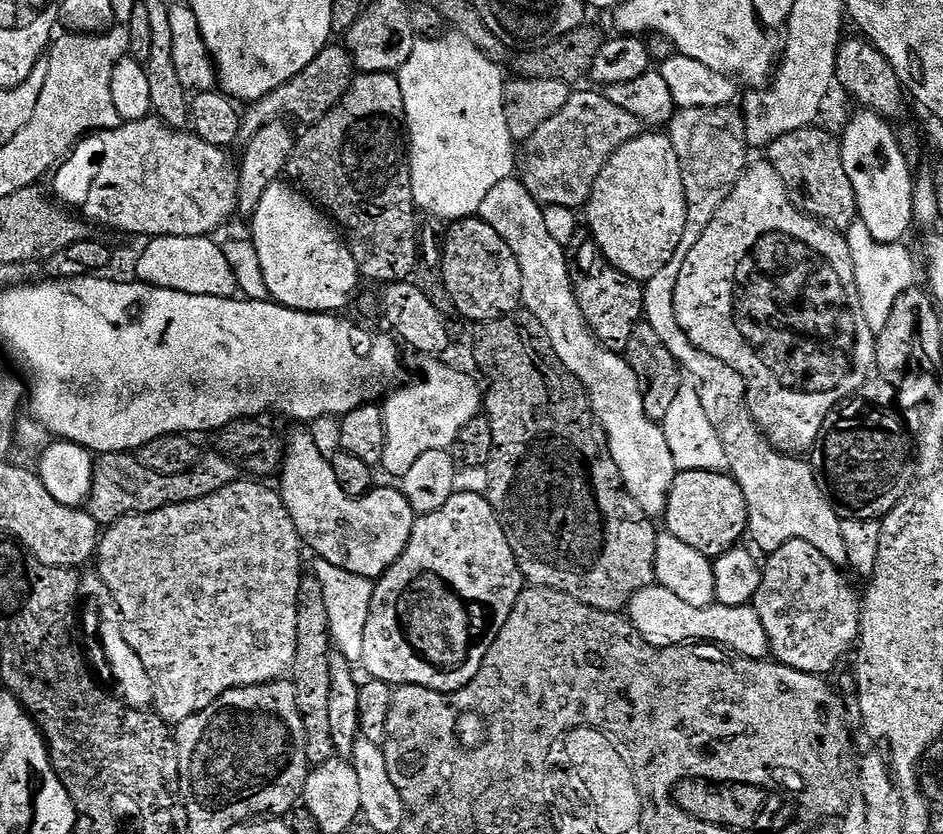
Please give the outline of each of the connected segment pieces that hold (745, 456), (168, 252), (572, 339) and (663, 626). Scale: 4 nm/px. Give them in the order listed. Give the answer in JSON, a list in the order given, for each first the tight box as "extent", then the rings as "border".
[{"extent":[643,107,847,565],"border":[[[735,107],[727,108],[682,108],[677,111],[672,123],[667,125],[666,135],[674,142],[678,162],[682,166],[682,186],[686,190],[686,230],[676,253],[643,285],[644,316],[654,326],[658,336],[665,342],[673,342],[672,355],[682,365],[683,371],[692,375],[696,396],[700,399],[699,411],[710,418],[710,426],[726,450],[726,462],[730,475],[742,486],[748,507],[748,532],[750,540],[761,553],[770,554],[791,540],[810,542],[827,551],[835,564],[847,565],[846,546],[842,542],[841,519],[832,508],[832,503],[822,494],[807,459],[779,452],[768,443],[768,437],[760,431],[752,412],[748,409],[748,398],[744,390],[744,378],[726,362],[696,348],[686,330],[679,322],[675,310],[675,290],[688,249],[702,238],[706,226],[714,222],[714,214],[730,198],[734,186],[744,177],[750,167],[748,152],[750,145],[744,129],[744,117]]]},{"extent":[135,236,238,297],"border":[[[158,236],[149,239],[136,260],[135,279],[153,284],[155,288],[178,290],[191,296],[235,297],[238,289],[234,270],[230,270],[230,262],[226,262],[223,247],[214,241],[207,236]]]},{"extent":[478,178,678,517],"border":[[[513,178],[498,182],[498,186],[494,186],[494,190],[490,190],[490,194],[486,194],[486,199],[484,199],[482,202],[478,216],[479,219],[486,221],[490,226],[494,226],[494,231],[498,234],[502,234],[502,242],[506,242],[506,246],[510,246],[510,250],[514,250],[514,258],[518,258],[518,270],[522,270],[523,307],[526,309],[526,311],[528,311],[528,313],[530,313],[531,316],[538,318],[538,322],[542,322],[542,326],[546,326],[546,334],[550,334],[550,342],[554,342],[554,350],[558,354],[558,358],[562,358],[562,362],[566,366],[566,370],[570,370],[570,374],[575,376],[576,379],[580,381],[580,385],[582,385],[585,392],[588,393],[588,400],[592,403],[592,411],[596,413],[596,419],[600,421],[600,424],[604,428],[604,433],[606,434],[608,445],[610,446],[610,454],[618,466],[624,487],[627,488],[628,493],[632,495],[634,500],[638,502],[640,506],[642,506],[642,510],[648,515],[648,517],[663,517],[664,507],[668,501],[668,491],[670,490],[670,486],[674,482],[674,478],[676,477],[678,471],[676,463],[674,462],[674,454],[670,454],[670,442],[668,441],[669,433],[667,431],[663,432],[663,430],[660,429],[663,427],[661,427],[657,421],[651,420],[646,414],[646,410],[644,409],[644,399],[640,394],[640,383],[634,374],[634,370],[628,364],[627,359],[625,359],[621,353],[612,352],[605,344],[600,343],[600,339],[597,338],[595,333],[592,332],[592,328],[590,325],[588,325],[588,320],[582,312],[582,306],[576,297],[576,287],[572,284],[572,270],[565,248],[565,246],[571,245],[572,239],[578,234],[578,228],[576,228],[577,213],[571,208],[563,208],[562,206],[543,208],[541,204],[538,203],[530,194],[530,190],[526,190],[523,179]]]},{"extent":[626,586,770,660],"border":[[[653,586],[632,593],[626,616],[648,644],[659,648],[685,642],[711,642],[745,660],[762,660],[770,652],[768,635],[762,630],[762,618],[758,618],[755,608],[746,604],[722,606],[713,602],[708,608],[699,608],[682,602],[682,598],[670,594],[670,590]]]}]

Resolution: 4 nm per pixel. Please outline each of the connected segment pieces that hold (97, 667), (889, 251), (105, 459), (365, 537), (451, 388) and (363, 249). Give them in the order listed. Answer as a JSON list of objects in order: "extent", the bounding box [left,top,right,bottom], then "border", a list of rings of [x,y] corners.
[{"extent":[80,570,154,709],"border":[[[88,570],[83,573],[80,582],[80,596],[96,611],[100,619],[100,653],[94,660],[94,672],[101,681],[113,680],[116,683],[115,691],[119,699],[123,700],[130,708],[151,709],[154,704],[154,686],[150,682],[150,674],[146,666],[142,666],[142,658],[130,650],[130,642],[124,637],[124,622],[120,618],[120,611],[106,586],[100,580],[100,573],[95,570]]]},{"extent":[846,219,916,333],"border":[[[856,219],[846,229],[850,258],[854,262],[854,278],[858,282],[858,294],[862,298],[862,310],[866,313],[866,322],[870,322],[870,330],[883,333],[890,325],[890,310],[894,310],[894,302],[902,298],[907,288],[913,287],[916,280],[916,264],[910,253],[904,249],[903,243],[883,244],[866,230],[866,222]]]},{"extent":[86,450,237,526],"border":[[[214,450],[205,451],[199,464],[182,474],[154,474],[154,470],[146,470],[146,466],[142,466],[142,462],[138,462],[130,452],[102,452],[92,462],[92,485],[86,510],[101,526],[107,526],[127,516],[206,498],[206,494],[214,494],[222,490],[222,486],[230,486],[237,478],[237,465]]]},{"extent":[278,432,417,582],"border":[[[296,432],[287,437],[286,451],[282,467],[278,473],[278,491],[284,500],[290,518],[294,518],[294,526],[298,530],[301,541],[308,544],[317,553],[319,559],[330,562],[330,566],[338,566],[342,570],[350,570],[350,574],[358,574],[373,582],[380,579],[390,566],[406,550],[406,542],[410,542],[412,527],[417,514],[412,511],[410,502],[404,497],[401,489],[373,487],[367,496],[347,496],[338,486],[338,478],[334,478],[332,461],[322,449],[316,445],[316,440],[308,432]]]},{"extent":[382,362,481,478],"border":[[[444,362],[429,363],[432,365],[417,384],[397,387],[383,401],[386,442],[382,468],[395,478],[404,476],[428,450],[450,449],[459,431],[471,419],[481,415],[481,385],[479,388],[466,373],[440,363]]]},{"extent":[287,72,421,285],"border":[[[391,72],[357,75],[342,102],[338,102],[326,118],[305,127],[303,132],[304,137],[301,135],[293,146],[287,179],[299,185],[339,225],[365,281],[380,280],[379,283],[385,285],[408,280],[416,271],[421,241],[418,239],[418,209],[412,189],[412,161],[406,143],[404,95],[399,75]]]}]

